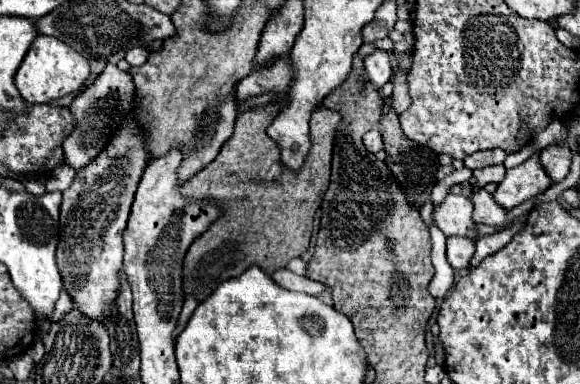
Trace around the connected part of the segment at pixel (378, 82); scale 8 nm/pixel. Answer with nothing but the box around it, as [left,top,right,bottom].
[364,50,392,90]

